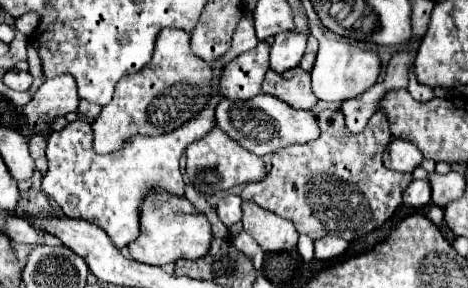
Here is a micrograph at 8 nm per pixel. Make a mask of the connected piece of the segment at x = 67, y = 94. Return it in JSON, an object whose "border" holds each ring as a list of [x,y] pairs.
{"border":[[[59,75],[47,79],[37,89],[33,101],[23,107],[23,115],[33,133],[49,133],[49,123],[61,115],[77,111],[77,103],[75,79],[71,79],[71,75]]]}

